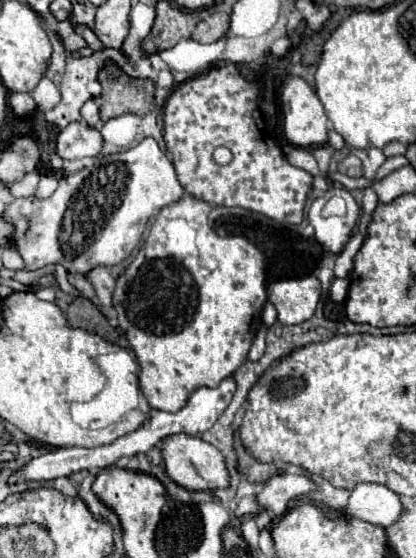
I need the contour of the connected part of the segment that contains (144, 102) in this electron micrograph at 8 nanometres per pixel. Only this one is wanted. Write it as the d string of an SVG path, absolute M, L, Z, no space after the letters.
M106 66L100 76L102 84L102 122L122 116L136 114L146 116L150 112L150 100L154 98L154 84L150 80L130 80L116 66Z

